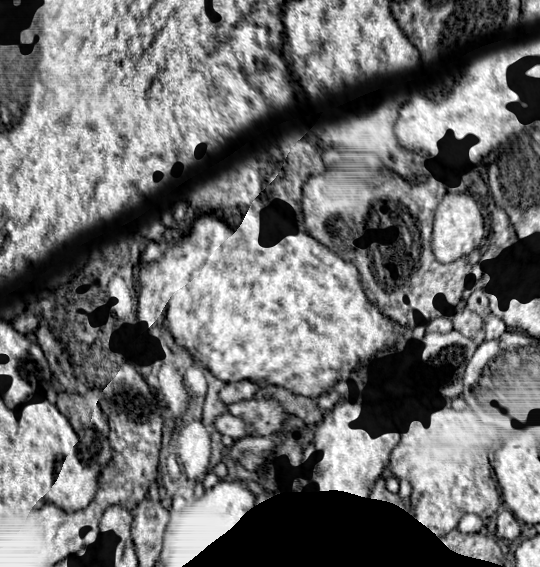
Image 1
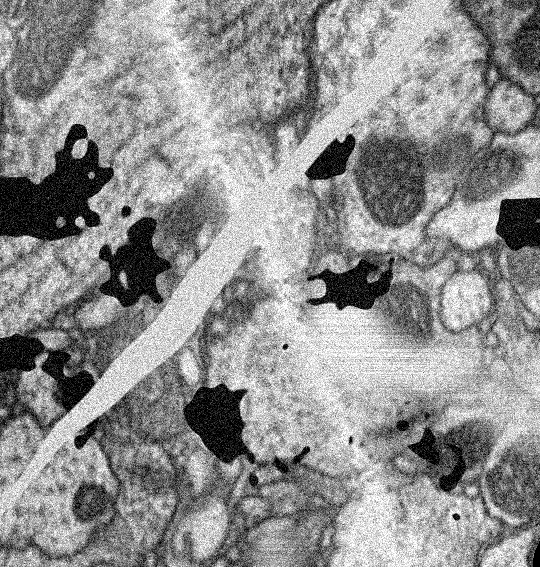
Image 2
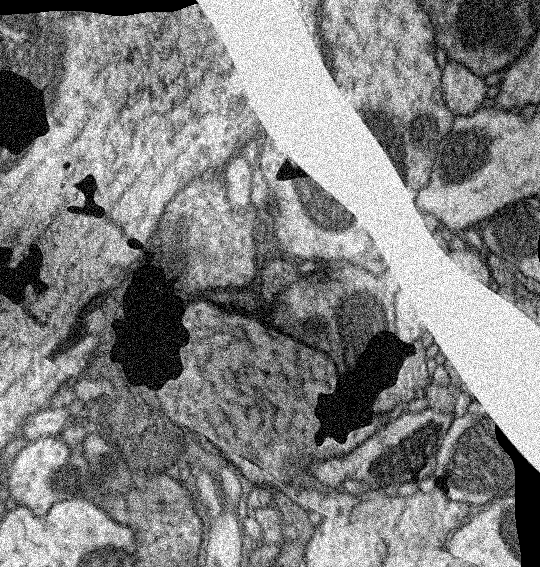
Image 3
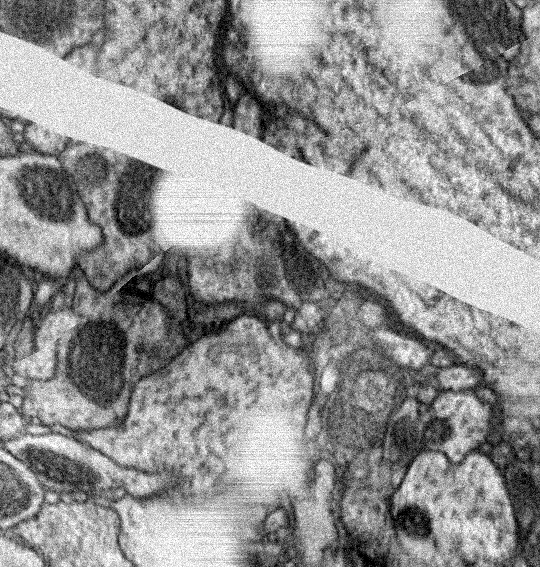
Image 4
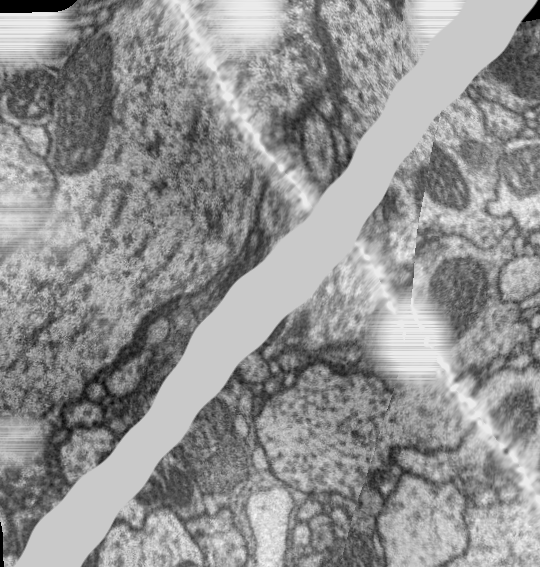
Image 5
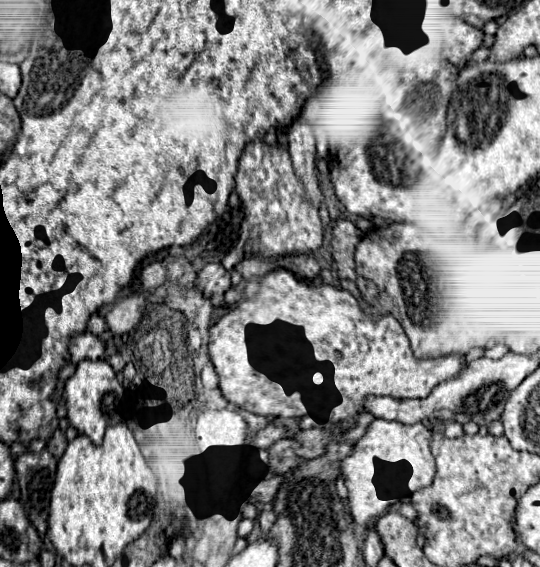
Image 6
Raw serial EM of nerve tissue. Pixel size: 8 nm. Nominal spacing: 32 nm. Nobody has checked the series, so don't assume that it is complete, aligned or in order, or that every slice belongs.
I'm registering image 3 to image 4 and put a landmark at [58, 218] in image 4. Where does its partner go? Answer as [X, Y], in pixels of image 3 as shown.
[455, 181]

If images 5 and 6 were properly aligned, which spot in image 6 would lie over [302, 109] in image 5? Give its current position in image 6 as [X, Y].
[291, 115]

